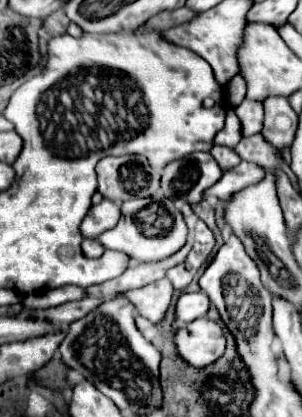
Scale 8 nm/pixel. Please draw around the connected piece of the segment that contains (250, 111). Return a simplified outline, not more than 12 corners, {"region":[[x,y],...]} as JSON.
{"region":[[243,99],[235,107],[243,137],[263,129],[263,103]]}

